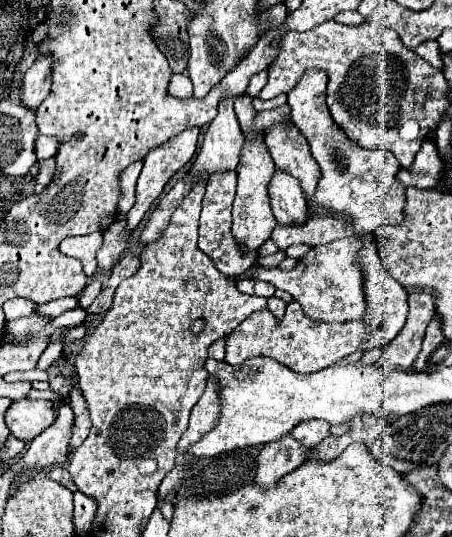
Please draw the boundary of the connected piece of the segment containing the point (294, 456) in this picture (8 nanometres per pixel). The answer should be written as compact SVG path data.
M291 435L283 439L267 443L259 453L259 469L257 469L257 483L263 487L271 487L283 475L297 469L307 455L311 453L309 447L303 447Z

